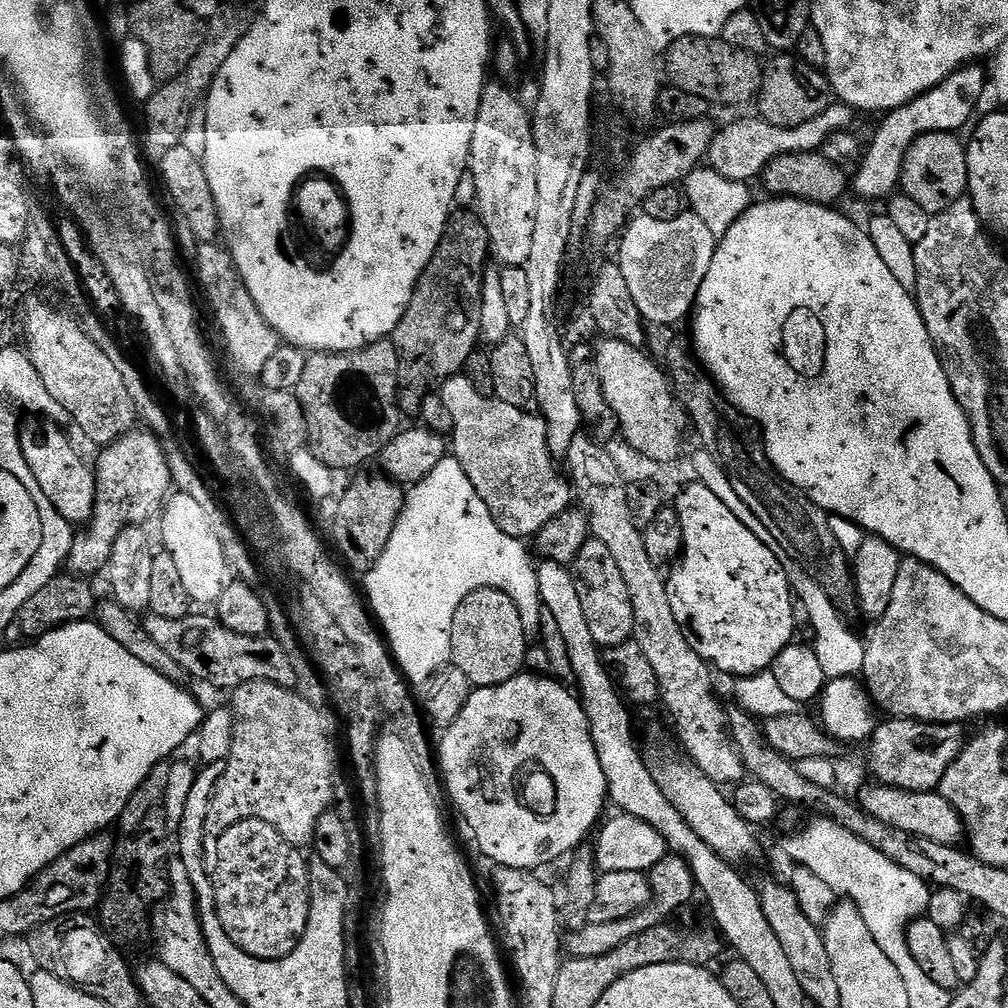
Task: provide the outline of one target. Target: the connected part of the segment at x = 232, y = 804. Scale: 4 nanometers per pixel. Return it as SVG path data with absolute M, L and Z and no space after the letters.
M266 680L246 681L237 688L231 689L230 696L232 696L230 709L233 716L233 745L227 760L222 764L224 773L221 776L219 773L212 785L211 813L215 817L218 815L219 820L222 821L221 827L223 829L234 826L243 820L261 820L274 826L274 830L278 830L278 834L282 834L282 838L286 838L286 842L290 842L295 848L303 849L305 846L311 845L316 836L318 818L333 807L332 799L336 796L336 744L332 741L332 728L328 725L327 718L311 704L313 701L309 697L301 695L299 691L284 689L282 686Z

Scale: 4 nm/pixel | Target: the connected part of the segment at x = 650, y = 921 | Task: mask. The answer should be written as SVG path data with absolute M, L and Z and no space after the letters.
M675 854L664 856L662 862L658 862L655 866L654 895L646 902L646 906L642 906L634 916L618 918L618 922L594 922L581 928L571 929L563 937L563 951L574 960L600 958L602 954L610 954L610 950L616 950L618 946L622 946L622 942L630 942L630 938L634 938L637 934L646 934L646 930L654 926L669 923L673 919L672 915L683 904L690 903L692 895L695 897L697 892L696 879L687 862Z

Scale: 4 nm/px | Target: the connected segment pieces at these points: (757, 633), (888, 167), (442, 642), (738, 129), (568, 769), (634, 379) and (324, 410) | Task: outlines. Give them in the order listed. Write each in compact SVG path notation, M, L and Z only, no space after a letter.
M697 482L687 485L686 488L682 490L680 496L674 501L674 509L679 520L678 532L684 535L684 565L682 565L681 568L674 569L672 576L670 572L666 580L668 593L670 594L670 607L674 610L674 622L678 622L682 634L686 634L686 642L693 644L696 653L698 653L709 666L715 669L717 673L725 672L726 675L732 676L731 678L739 678L769 671L781 650L793 643L795 636L792 635L797 635L798 632L793 619L794 610L792 606L794 603L794 593L792 585L788 583L788 576L784 572L781 557L777 555L767 543L764 545L763 542L752 533L753 529L749 527L749 525L743 524L730 510L730 506L726 506L726 502L722 502L722 498L715 496L714 490L706 490L704 484Z
M980 66L959 68L950 78L938 82L918 98L912 100L906 106L895 108L887 113L884 120L876 128L872 141L867 141L866 151L854 172L854 192L864 200L880 200L891 197L897 191L904 155L910 150L910 146L918 138L922 138L931 132L959 133L959 128L964 128L968 123L973 123L976 116L978 98L982 94L986 83L986 72Z
M454 458L438 462L438 466L434 466L434 470L426 474L426 478L422 478L422 482L407 489L404 509L394 526L394 534L390 534L386 550L382 550L382 558L378 558L376 565L366 573L366 600L386 637L387 647L399 671L404 671L405 678L413 686L426 683L438 669L451 661L454 614L467 595L480 588L499 588L512 597L522 613L529 614L538 608L537 565L532 564L533 553L530 548L528 553L524 544L527 543L523 539L506 534L498 526L498 522L494 522L486 502L478 498L478 490L474 490L470 478L466 478L466 470L462 470L462 466Z
M833 102L826 111L818 114L818 118L797 128L775 128L759 118L736 120L717 131L706 160L715 172L722 174L722 178L752 182L774 158L794 156L797 152L817 151L824 145L826 138L830 138L830 134L851 129L852 116L854 117L853 109L847 104Z
M521 674L514 678L510 678L509 681L502 682L501 685L492 685L489 688L477 687L470 694L470 698L466 702L466 706L462 706L462 714L458 714L458 718L452 723L449 728L443 729L442 735L444 736L440 740L440 764L438 760L438 768L444 771L444 780L448 783L448 792L452 795L452 800L456 803L458 811L464 815L464 820L468 823L468 828L472 831L472 836L476 839L476 844L480 847L480 852L488 860L493 860L493 865L501 868L526 868L529 870L540 870L543 864L548 864L551 860L556 860L559 856L567 857L569 854L575 853L577 849L581 847L580 844L584 839L593 835L594 829L601 823L602 817L605 815L604 804L608 800L608 787L606 786L606 774L602 774L602 762L598 762L598 750L594 750L594 742L592 741L592 727L588 725L588 719L584 713L584 707L580 705L579 699L565 685L561 684L559 680L555 678L549 678L547 675L544 676L527 676L527 674Z
M601 339L601 344L595 345L596 365L598 366L598 378L602 382L602 394L606 394L607 411L617 415L620 423L619 435L623 437L630 446L647 458L655 462L670 463L682 456L680 443L684 440L684 424L686 428L686 413L676 398L676 393L669 381L666 379L666 372L659 363L656 364L645 353L645 349L635 348L627 345L626 342Z
M391 339L380 340L353 352L311 353L296 387L296 397L306 416L308 427L307 447L327 468L356 468L367 460L375 461L385 446L401 431L402 413L398 393L400 391L400 363Z

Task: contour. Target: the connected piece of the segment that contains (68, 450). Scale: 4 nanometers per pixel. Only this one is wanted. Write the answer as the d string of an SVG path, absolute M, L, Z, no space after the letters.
M28 418L32 420L23 421L20 430L20 445L22 454L26 458L26 466L38 478L38 487L42 494L50 498L54 510L66 518L73 526L87 525L92 519L92 511L96 505L96 478L91 467L84 465L82 457L76 453L74 445L68 441L68 436L60 432L54 424L43 424L43 419Z

